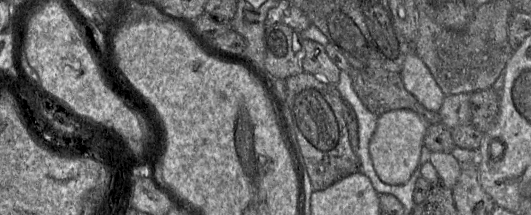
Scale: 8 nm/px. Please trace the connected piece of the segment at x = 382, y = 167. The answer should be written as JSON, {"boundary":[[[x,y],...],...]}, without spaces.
{"boundary":[[[394,110],[378,118],[377,128],[369,144],[374,169],[380,180],[388,185],[404,185],[420,163],[423,140],[428,125],[413,111]]]}

